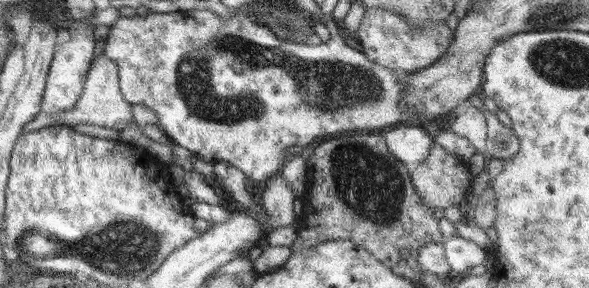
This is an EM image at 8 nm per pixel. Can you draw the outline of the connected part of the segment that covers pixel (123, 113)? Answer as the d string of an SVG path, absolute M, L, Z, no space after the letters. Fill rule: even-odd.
M104 54L97 56L90 65L87 80L85 80L85 86L79 100L77 100L77 104L71 110L59 112L59 114L45 114L45 112L41 111L35 116L35 120L24 126L21 134L30 133L45 127L58 126L59 124L68 127L76 124L93 124L118 131L127 128L129 122L134 119L131 114L131 104L128 104L122 95L117 71L119 71L119 68L117 68L117 64L113 60L109 60Z

